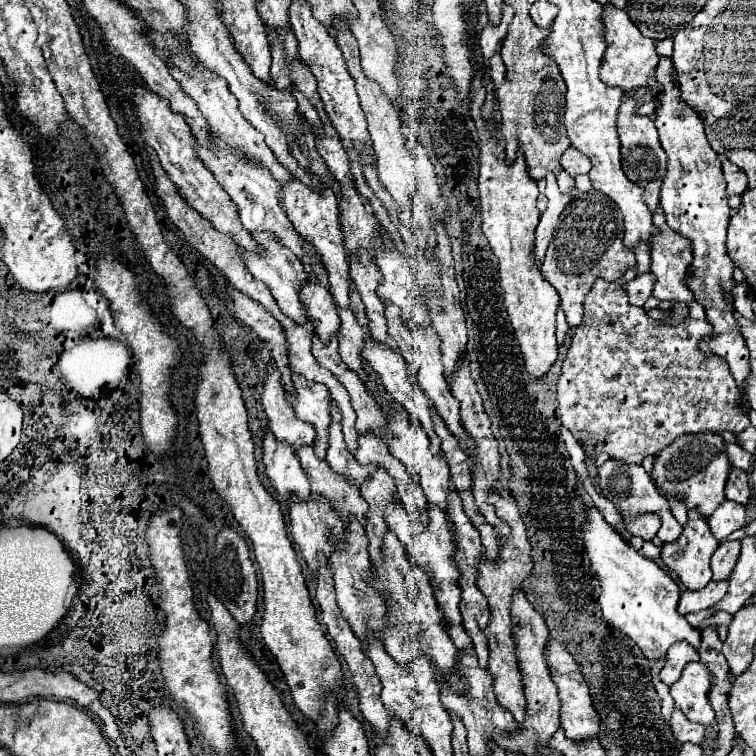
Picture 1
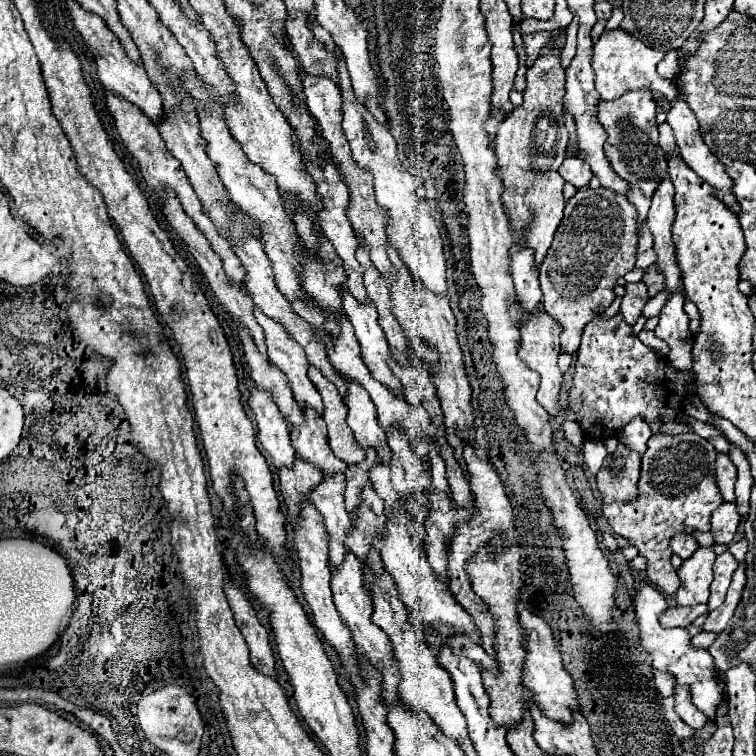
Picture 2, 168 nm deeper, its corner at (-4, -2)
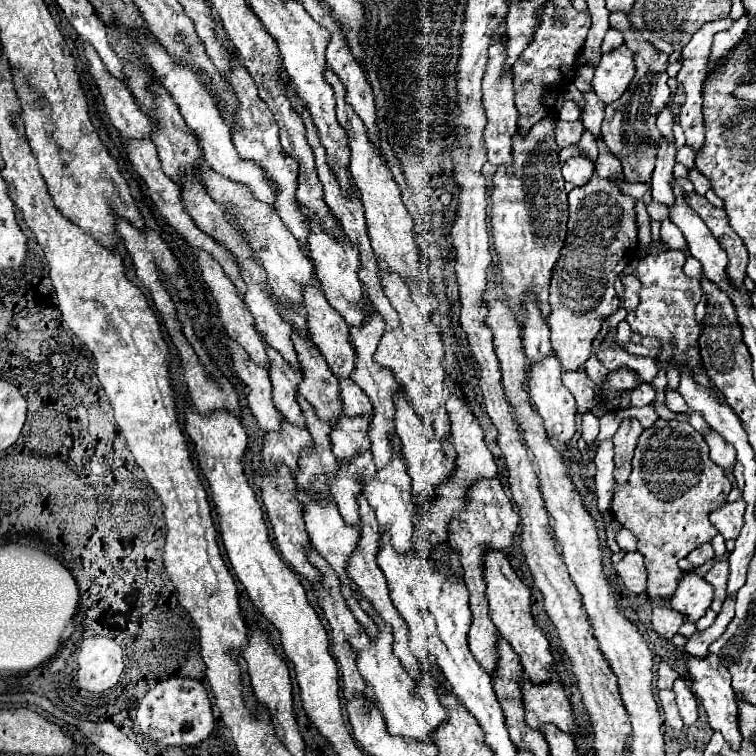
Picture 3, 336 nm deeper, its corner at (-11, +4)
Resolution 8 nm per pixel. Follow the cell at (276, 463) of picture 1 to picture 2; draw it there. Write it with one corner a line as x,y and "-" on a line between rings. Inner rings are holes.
252,387
248,407
258,423
258,441
270,455
272,463
290,467
294,463
294,449
288,437
288,421
278,411
272,395
266,389

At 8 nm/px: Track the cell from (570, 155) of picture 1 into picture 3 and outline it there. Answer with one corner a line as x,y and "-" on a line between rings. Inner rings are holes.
571,157
563,165
563,179
573,185
587,185
595,173
595,163
587,157

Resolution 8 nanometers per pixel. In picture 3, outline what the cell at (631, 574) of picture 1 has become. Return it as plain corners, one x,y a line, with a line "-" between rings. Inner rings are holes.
675,649
677,657
683,661
685,665
685,671
691,679
691,689
693,693
699,697
701,705
705,707
707,711
707,717
709,717
709,725
713,731
721,731
725,741
733,747
733,749
739,749
741,745
741,733
739,733
739,727
737,727
737,705
735,705
735,693
733,693
733,687
731,687
731,675
729,671
721,665
719,657
717,655
707,655
707,659
691,659
691,655
687,655
683,649

